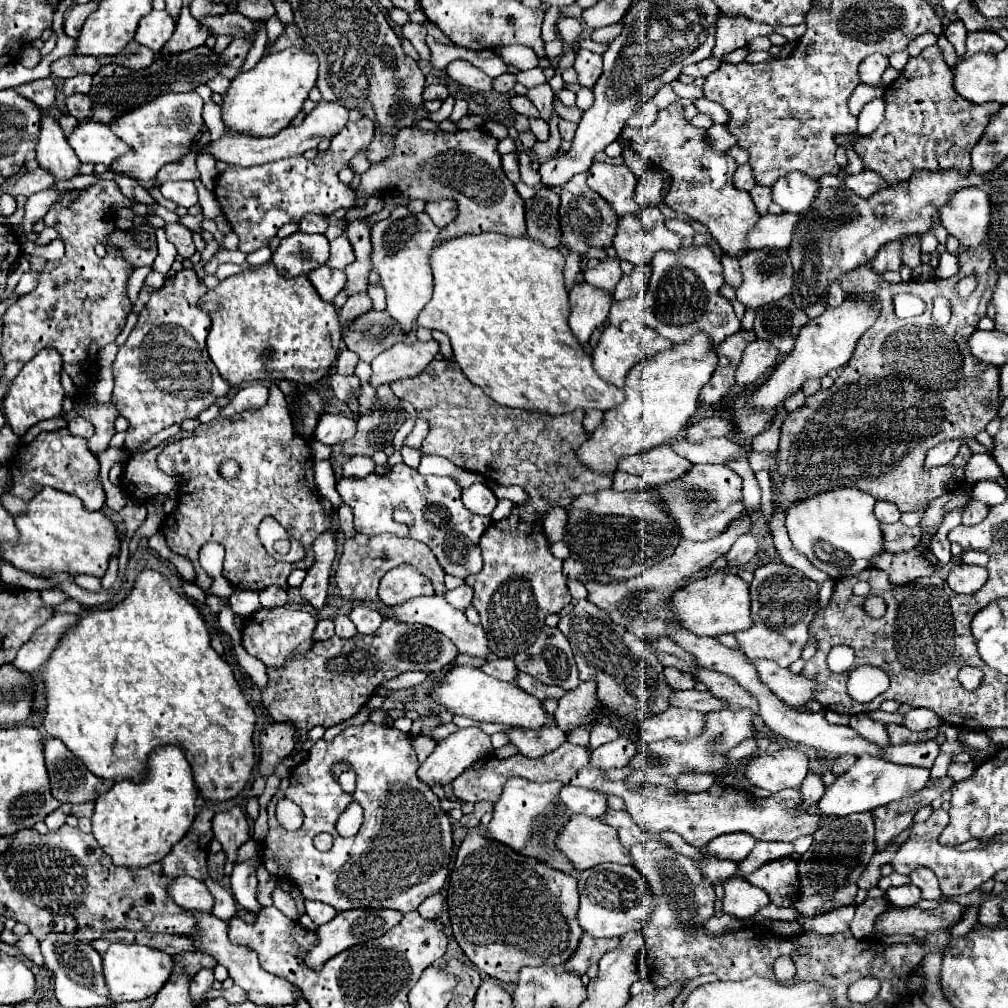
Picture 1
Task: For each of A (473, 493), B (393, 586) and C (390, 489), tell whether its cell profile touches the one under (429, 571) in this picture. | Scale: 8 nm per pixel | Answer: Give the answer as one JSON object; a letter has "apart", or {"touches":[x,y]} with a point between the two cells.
{"A":"apart","B":{"touches":[404,565]},"C":{"touches":[431,552]}}

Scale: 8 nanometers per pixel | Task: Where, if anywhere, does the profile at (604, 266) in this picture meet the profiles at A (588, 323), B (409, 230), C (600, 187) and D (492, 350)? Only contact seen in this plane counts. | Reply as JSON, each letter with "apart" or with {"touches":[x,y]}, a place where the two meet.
{"A":{"touches":[598,287]},"B":"apart","C":"apart","D":"apart"}

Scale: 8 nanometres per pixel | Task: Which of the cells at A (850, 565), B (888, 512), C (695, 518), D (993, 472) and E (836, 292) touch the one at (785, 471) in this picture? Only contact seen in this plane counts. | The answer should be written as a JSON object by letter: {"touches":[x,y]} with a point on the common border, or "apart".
{"A":{"touches":[832,490]},"B":{"touches":[892,503]},"C":"apart","D":{"touches":[967,462]},"E":{"touches":[841,286]}}

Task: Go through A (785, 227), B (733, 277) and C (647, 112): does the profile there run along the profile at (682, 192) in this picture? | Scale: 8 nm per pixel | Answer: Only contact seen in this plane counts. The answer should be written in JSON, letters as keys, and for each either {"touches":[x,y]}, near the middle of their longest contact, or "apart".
{"A":{"touches":[749,232]},"B":{"touches":[731,256]},"C":{"touches":[646,126]}}

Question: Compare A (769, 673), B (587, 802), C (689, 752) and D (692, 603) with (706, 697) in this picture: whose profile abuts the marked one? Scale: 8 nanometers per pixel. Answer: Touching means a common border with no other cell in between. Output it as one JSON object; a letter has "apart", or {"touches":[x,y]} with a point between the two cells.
{"A":"apart","B":"apart","C":{"touches":[716,711]},"D":"apart"}

